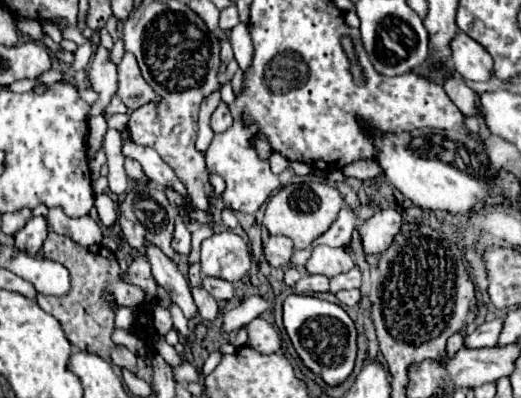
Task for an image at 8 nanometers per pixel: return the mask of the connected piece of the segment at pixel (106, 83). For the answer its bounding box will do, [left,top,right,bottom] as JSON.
[88,45,118,115]

